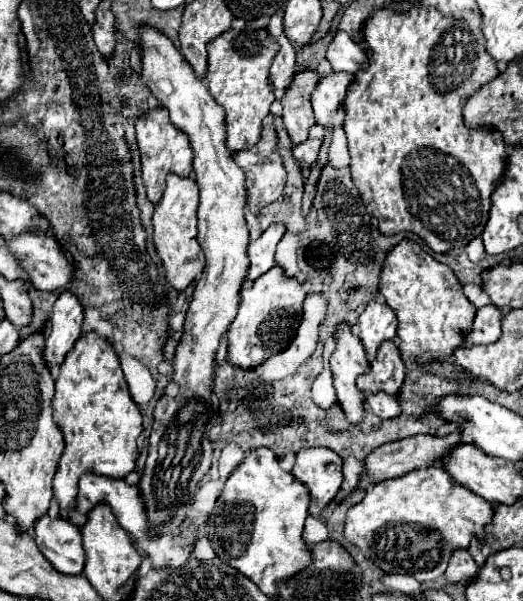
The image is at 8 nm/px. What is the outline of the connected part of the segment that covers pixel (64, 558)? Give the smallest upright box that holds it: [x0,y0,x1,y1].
[35,513,85,575]

